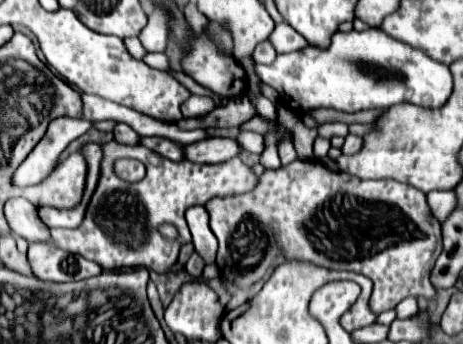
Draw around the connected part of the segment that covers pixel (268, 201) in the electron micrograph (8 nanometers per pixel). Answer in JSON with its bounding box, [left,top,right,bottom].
[204,161,442,313]

